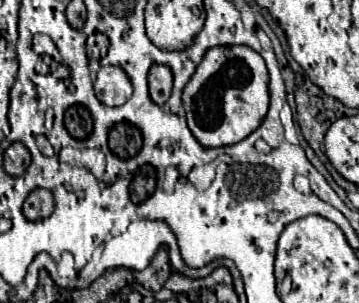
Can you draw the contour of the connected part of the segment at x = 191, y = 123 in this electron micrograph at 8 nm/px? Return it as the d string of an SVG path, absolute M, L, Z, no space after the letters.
M248 45L210 47L184 87L188 127L204 147L224 147L248 137L268 113L268 71L260 53Z

